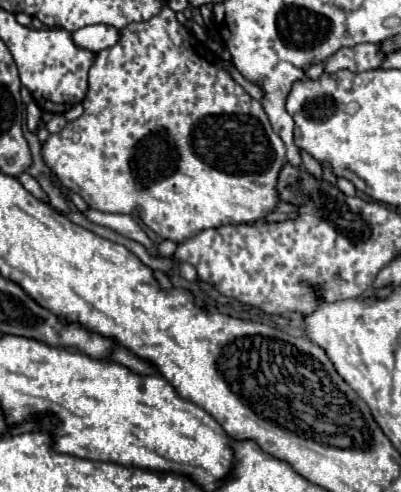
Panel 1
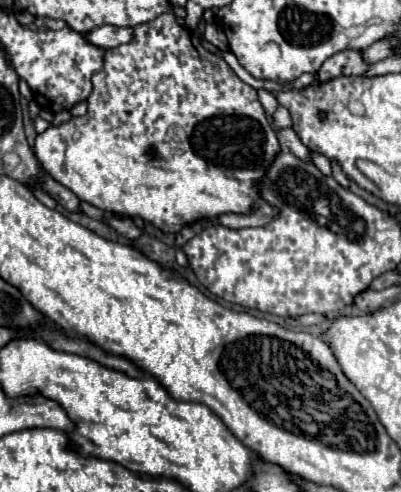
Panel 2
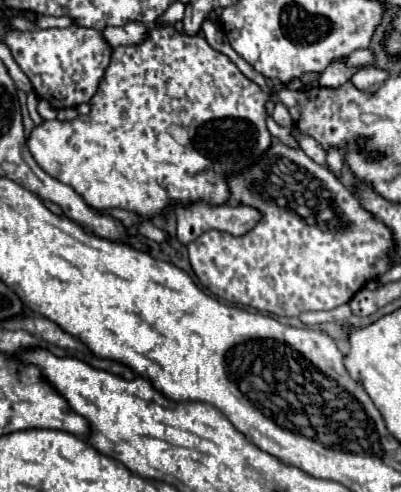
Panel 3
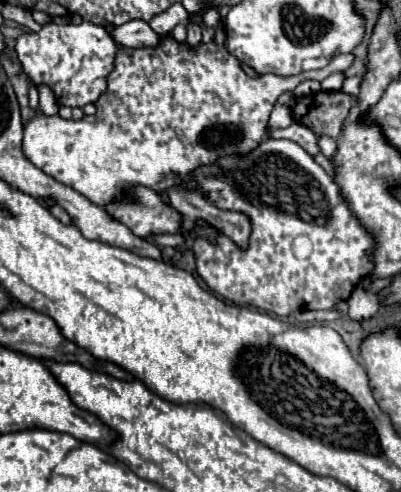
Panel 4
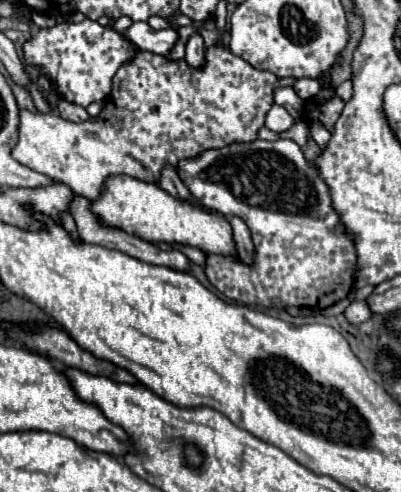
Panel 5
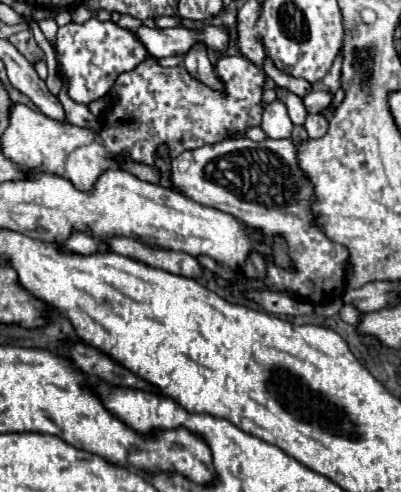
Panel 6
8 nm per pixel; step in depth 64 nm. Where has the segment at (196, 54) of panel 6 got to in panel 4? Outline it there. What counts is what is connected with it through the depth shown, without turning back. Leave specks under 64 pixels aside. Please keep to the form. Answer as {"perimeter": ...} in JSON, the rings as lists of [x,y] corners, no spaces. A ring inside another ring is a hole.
{"perimeter":[[[188,24],[188,46],[190,48],[196,48],[196,46],[200,46],[200,42],[202,42],[202,28],[200,28],[200,24]]]}

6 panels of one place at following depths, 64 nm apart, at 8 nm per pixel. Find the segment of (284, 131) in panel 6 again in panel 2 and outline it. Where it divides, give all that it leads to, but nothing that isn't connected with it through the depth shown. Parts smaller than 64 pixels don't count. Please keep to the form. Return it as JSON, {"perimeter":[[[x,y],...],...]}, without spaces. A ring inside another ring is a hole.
{"perimeter":[[[278,107],[276,109],[276,112],[274,112],[274,124],[276,124],[276,128],[292,126],[292,120],[290,120],[290,114],[288,114],[286,108]]]}

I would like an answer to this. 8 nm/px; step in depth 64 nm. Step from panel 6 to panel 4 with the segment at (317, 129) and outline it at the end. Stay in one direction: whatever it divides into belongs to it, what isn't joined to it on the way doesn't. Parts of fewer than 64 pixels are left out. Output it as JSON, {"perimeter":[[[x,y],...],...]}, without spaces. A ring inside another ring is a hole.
{"perimeter":[[[318,136],[318,146],[320,146],[320,152],[332,160],[332,152],[336,152],[336,140],[330,136]]]}

